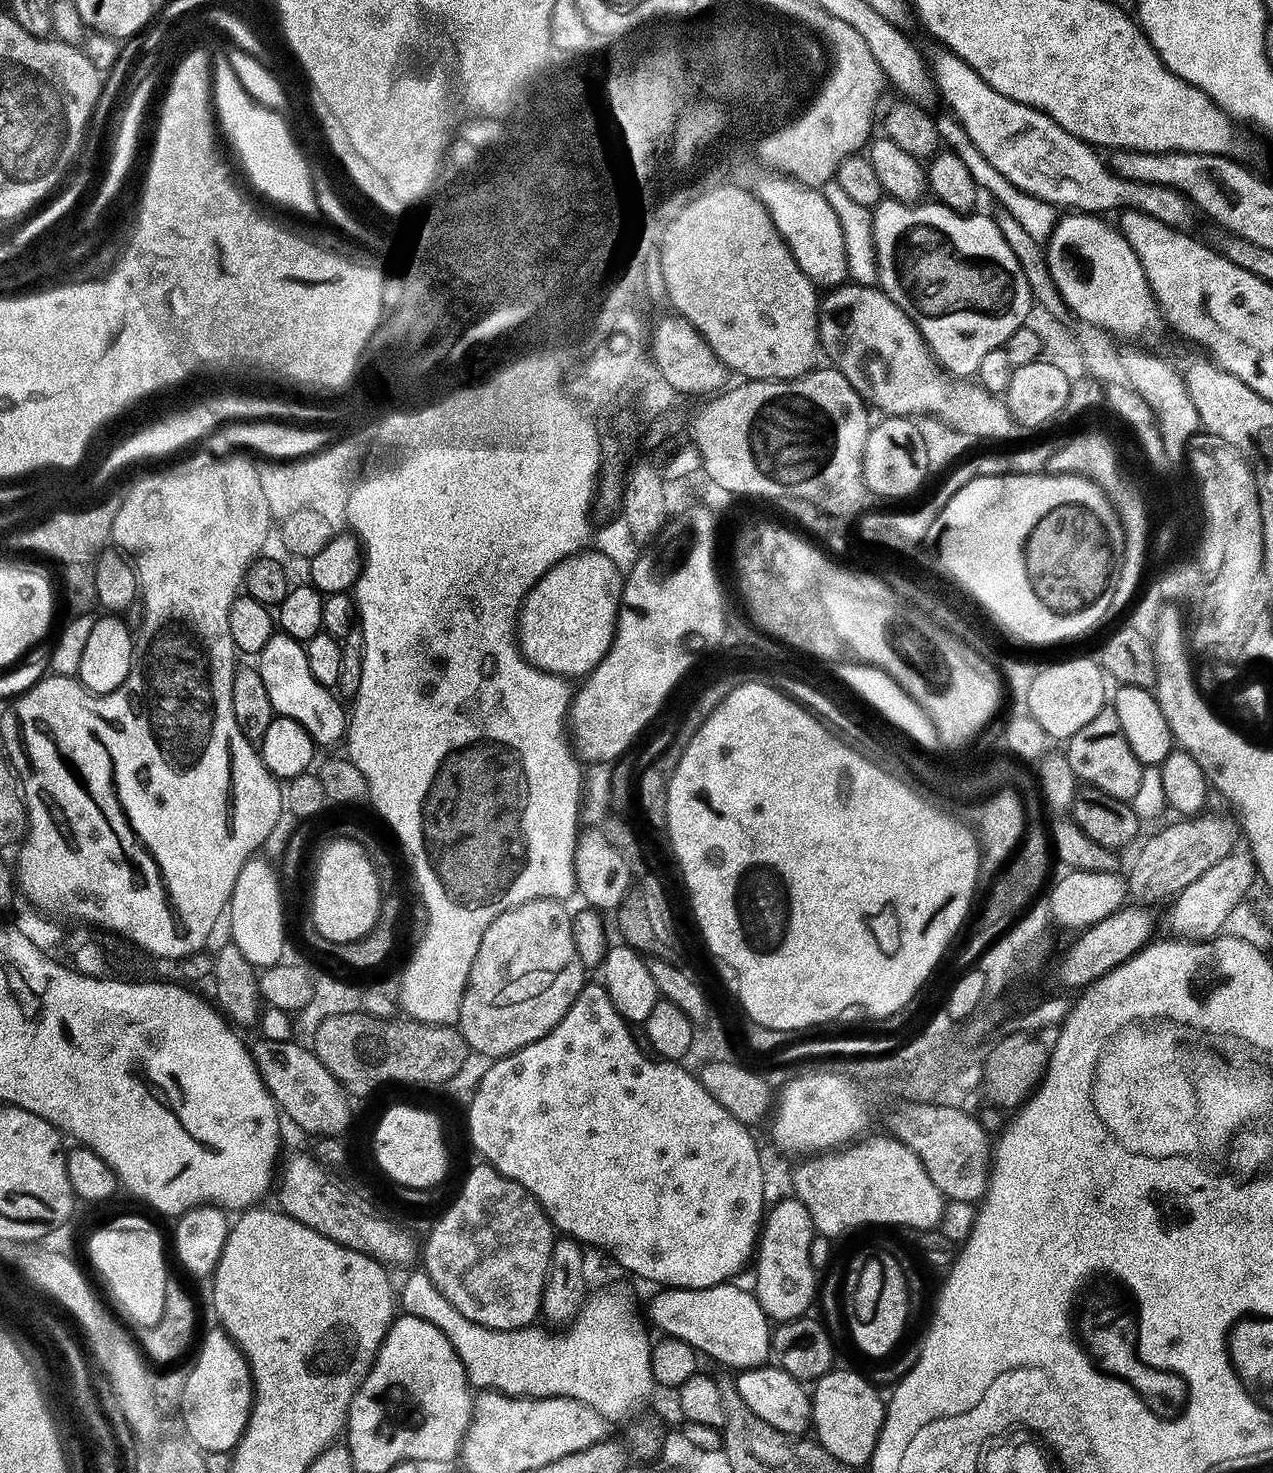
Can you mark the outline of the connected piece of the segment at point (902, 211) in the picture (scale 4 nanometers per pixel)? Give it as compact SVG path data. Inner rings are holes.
M884 198L871 209L878 287L911 318L945 372L957 378L972 378L979 373L982 358L990 350L1005 347L1010 334L1033 315L1030 286L992 216L955 212L939 202L924 203Z

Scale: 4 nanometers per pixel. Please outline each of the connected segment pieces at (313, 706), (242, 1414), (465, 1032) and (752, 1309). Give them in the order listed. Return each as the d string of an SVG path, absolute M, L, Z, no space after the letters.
M273 634L270 642L266 642L258 654L258 667L266 686L266 694L270 694L270 706L275 715L297 720L317 746L336 744L339 740L341 743L345 739L349 722L346 708L340 705L341 697L333 689L322 686L314 674L310 674L306 650L301 641L292 636Z
M215 1330L204 1336L205 1344L196 1356L196 1365L188 1372L182 1401L187 1439L205 1453L232 1452L248 1426L254 1389L248 1359L227 1332Z
M527 900L524 904L498 914L498 918L486 926L478 954L474 954L474 966L470 966L458 1021L459 1032L473 1053L481 1057L499 1058L517 1052L530 1042L538 1042L538 1038L558 1026L566 1010L570 1010L574 998L578 998L583 990L586 969L574 946L573 913L567 912L564 907L558 900Z
M736 1282L727 1284L715 1284L709 1288L664 1288L652 1300L648 1308L647 1319L653 1329L661 1328L659 1331L666 1336L682 1338L690 1342L697 1352L705 1357L713 1356L720 1364L728 1368L743 1370L745 1368L759 1368L769 1363L770 1349L772 1347L773 1325L767 1314L762 1310L755 1291L739 1288Z

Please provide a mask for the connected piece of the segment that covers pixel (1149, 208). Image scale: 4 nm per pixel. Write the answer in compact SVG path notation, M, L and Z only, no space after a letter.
M937 49L931 56L929 54L928 67L939 97L942 96L950 107L947 109L966 130L967 136L978 146L978 150L982 150L983 157L1015 188L1056 208L1068 206L1067 209L1089 214L1108 214L1104 212L1112 211L1115 213L1127 208L1138 209L1174 229L1189 227L1196 207L1183 192L1166 185L1122 179L1112 172L1105 159L1102 156L1100 158L1100 154L1091 145L1063 130L1045 112L999 94L965 60L958 58L948 49Z

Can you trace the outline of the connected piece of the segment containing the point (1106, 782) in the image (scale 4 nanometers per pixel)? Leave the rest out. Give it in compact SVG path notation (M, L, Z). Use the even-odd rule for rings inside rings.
M1105 706L1101 712L1094 714L1094 718L1090 718L1090 722L1086 722L1086 726L1082 726L1082 730L1078 730L1078 734L1069 737L1066 742L1066 755L1077 779L1085 785L1127 802L1138 792L1144 766L1130 750L1129 743L1120 732L1115 707Z

